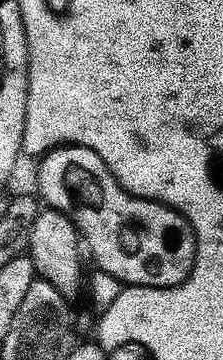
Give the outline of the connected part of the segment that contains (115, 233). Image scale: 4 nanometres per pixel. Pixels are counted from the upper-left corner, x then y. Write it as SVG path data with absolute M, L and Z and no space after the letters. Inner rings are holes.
M57 147L39 160L40 172L36 175L39 198L56 211L69 215L71 226L80 233L83 246L92 254L99 270L116 278L132 289L159 289L177 287L192 276L196 264L196 234L186 217L174 209L149 199L131 195L106 169L106 161L85 147Z

